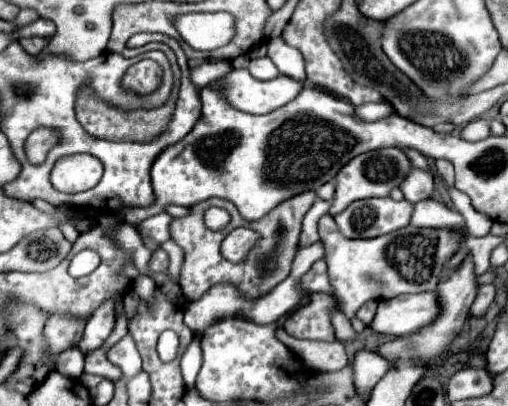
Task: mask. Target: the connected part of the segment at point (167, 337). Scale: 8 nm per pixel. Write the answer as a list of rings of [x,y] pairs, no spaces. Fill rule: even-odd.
[[[165,330],[161,336],[159,336],[159,350],[163,354],[175,354],[179,350],[179,336],[173,332],[173,330]]]

